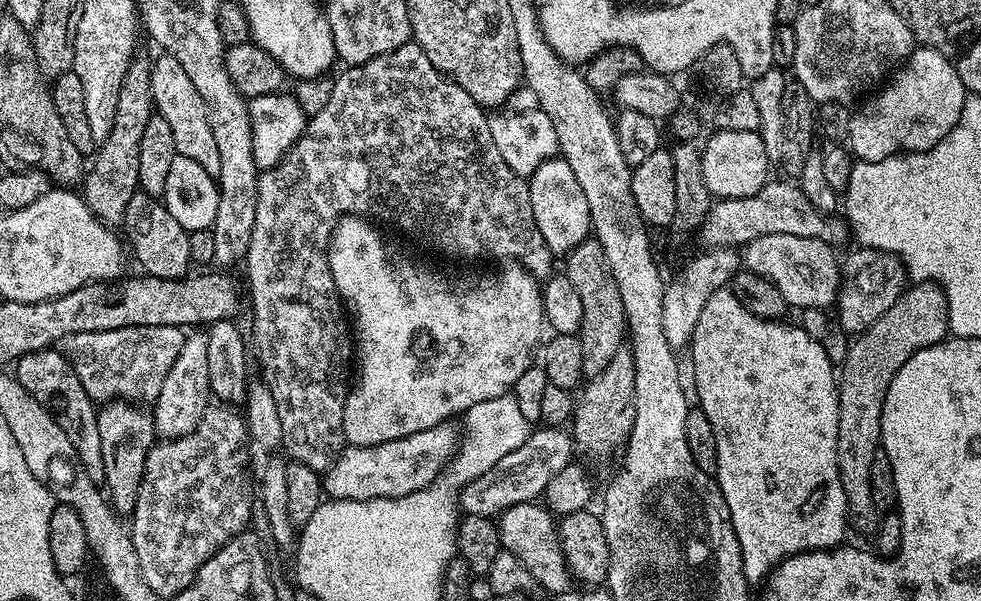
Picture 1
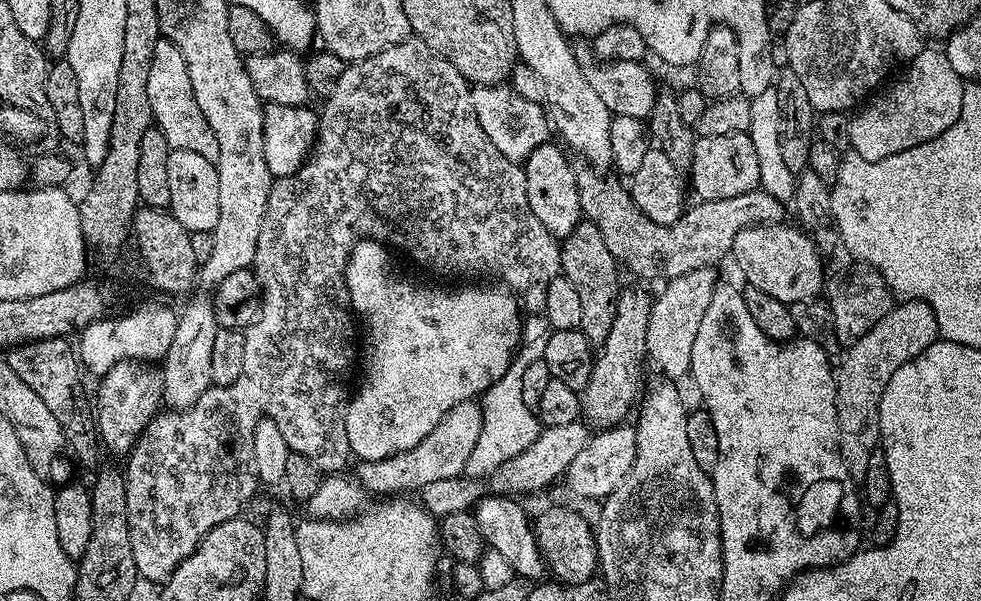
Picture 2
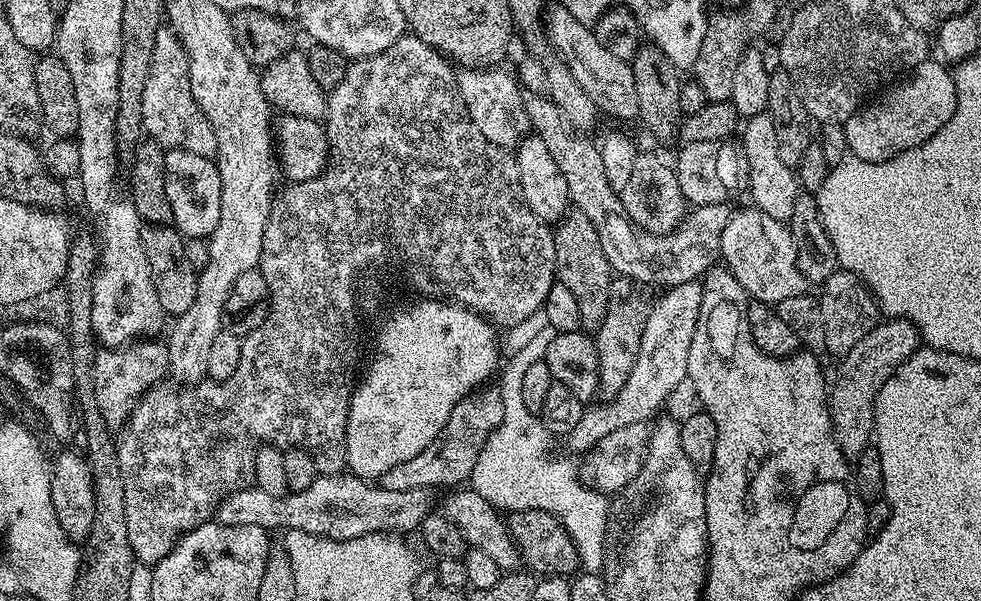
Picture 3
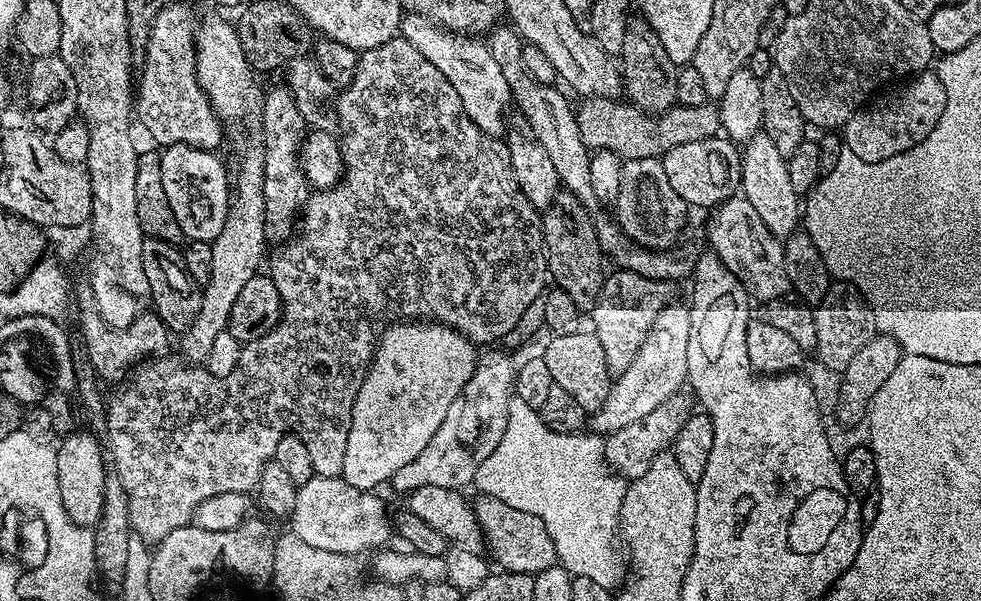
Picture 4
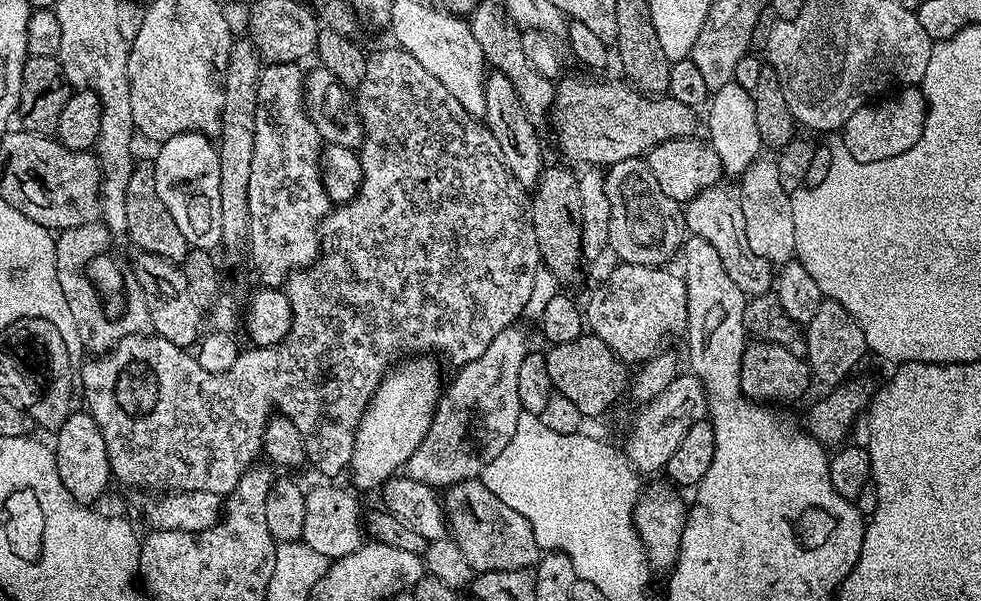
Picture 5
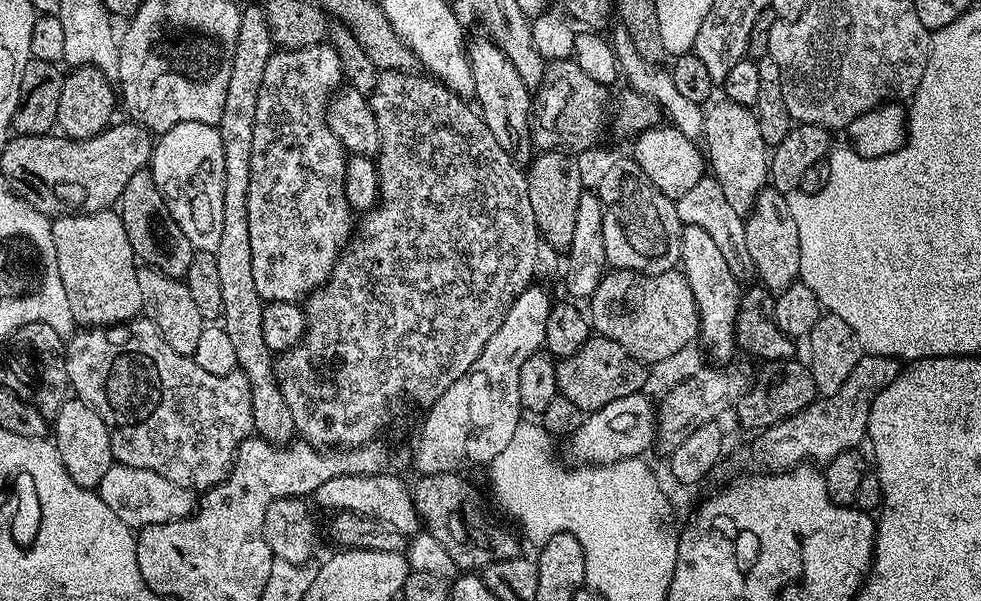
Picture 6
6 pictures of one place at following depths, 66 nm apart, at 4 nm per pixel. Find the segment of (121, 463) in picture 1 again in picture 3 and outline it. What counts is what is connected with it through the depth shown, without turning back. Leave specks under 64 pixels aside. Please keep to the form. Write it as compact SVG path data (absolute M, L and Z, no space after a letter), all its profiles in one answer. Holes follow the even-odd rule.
M141 338L123 348L101 347L94 358L92 376L94 377L94 394L106 426L113 430L123 429L136 409L140 399L155 388L169 375L170 354L167 343L156 338Z

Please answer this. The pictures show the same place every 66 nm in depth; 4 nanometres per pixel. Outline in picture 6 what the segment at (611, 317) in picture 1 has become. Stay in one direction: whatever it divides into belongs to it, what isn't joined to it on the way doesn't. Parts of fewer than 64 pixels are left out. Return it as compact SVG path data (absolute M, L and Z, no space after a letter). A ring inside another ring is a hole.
M544 150L533 159L527 169L530 206L534 209L534 222L545 245L553 244L560 250L567 249L574 238L574 222L578 219L578 198L586 191L580 177L580 168L573 157L563 150Z

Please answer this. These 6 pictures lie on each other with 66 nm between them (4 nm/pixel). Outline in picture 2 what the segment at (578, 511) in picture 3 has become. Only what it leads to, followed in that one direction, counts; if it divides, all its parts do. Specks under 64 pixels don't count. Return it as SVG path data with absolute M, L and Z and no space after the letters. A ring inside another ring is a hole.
M536 332L532 337L521 343L515 359L506 370L506 374L498 382L494 382L484 391L482 407L484 409L484 421L482 422L482 434L478 434L478 446L474 446L474 454L470 454L467 471L473 477L495 473L508 459L522 454L536 439L542 429L537 413L526 402L522 402L522 373L530 362L538 362L544 359L548 336L545 333Z

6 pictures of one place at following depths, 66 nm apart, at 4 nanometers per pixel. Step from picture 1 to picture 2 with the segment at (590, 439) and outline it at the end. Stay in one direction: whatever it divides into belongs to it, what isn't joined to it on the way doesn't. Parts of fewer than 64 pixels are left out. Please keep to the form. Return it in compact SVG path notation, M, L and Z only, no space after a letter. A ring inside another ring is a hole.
M625 287L620 293L614 326L610 328L610 334L604 339L602 347L595 353L590 382L582 393L583 419L589 425L597 424L597 429L603 430L627 421L624 419L627 418L632 403L634 408L641 395L640 379L644 376L648 355L647 326L652 303L653 297L647 296L640 288Z

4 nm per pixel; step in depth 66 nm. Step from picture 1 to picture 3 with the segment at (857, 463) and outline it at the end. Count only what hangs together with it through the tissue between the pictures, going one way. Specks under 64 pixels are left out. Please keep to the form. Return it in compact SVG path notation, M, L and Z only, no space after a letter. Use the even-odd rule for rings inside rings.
M888 318L878 323L876 328L870 330L860 342L855 343L854 348L839 361L840 373L837 374L836 381L831 381L830 384L828 413L832 419L832 435L836 438L837 449L845 457L855 458L861 456L873 443L876 430L874 406L876 405L878 394L882 390L886 378L890 378L890 374L894 374L898 370L898 366L902 366L902 362L906 362L906 358L912 356L912 353L916 351L920 343L920 334L909 320Z

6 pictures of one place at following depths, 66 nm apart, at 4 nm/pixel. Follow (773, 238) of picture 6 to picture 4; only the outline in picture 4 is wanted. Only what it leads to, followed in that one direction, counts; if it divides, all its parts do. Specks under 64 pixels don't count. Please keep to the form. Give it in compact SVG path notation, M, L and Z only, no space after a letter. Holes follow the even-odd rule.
M763 130L755 132L749 140L743 141L740 157L739 191L745 200L754 206L758 218L766 226L766 230L777 238L787 238L797 231L802 220L802 200L790 183L788 161L778 154L777 148Z

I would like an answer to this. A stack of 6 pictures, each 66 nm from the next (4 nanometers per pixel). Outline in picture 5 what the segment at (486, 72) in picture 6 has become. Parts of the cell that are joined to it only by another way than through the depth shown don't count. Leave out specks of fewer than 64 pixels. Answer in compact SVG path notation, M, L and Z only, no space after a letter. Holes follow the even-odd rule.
M493 71L484 81L486 94L486 110L483 123L498 138L498 146L502 150L502 158L506 162L508 172L512 179L517 180L526 190L535 189L540 183L540 176L546 167L544 161L544 148L540 145L540 136L536 133L537 121L528 117L528 112L522 106L520 95L510 84L510 78L502 73Z

